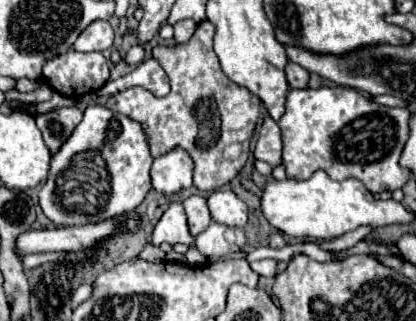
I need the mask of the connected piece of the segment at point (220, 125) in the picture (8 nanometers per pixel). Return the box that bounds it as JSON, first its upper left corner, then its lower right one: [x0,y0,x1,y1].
[107,20,261,192]

